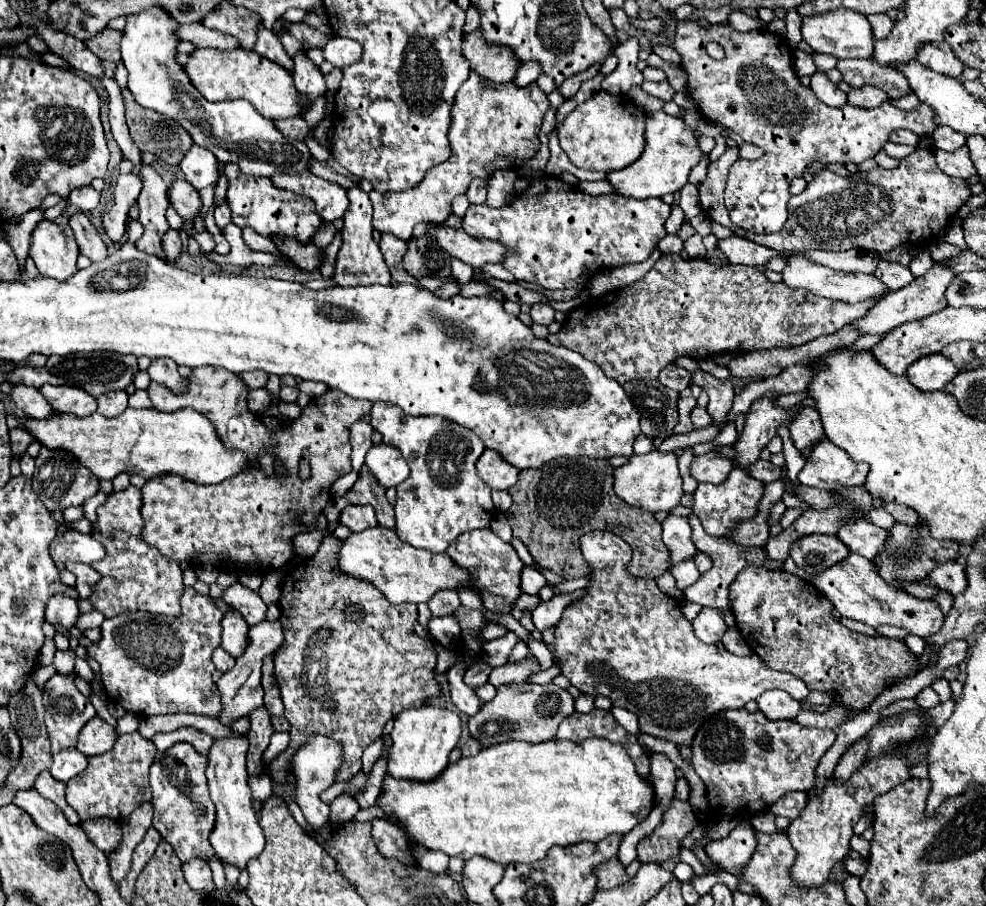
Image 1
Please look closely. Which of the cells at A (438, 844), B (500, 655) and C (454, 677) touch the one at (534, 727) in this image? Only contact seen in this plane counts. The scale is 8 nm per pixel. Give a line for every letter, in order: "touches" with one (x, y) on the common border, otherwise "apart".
A: touches (518, 740)
B: apart
C: touches (477, 710)

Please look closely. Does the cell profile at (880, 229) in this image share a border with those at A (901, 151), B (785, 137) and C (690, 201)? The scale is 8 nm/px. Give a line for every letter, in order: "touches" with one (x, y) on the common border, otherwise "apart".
A: touches (907, 154)
B: touches (745, 228)
C: touches (698, 198)

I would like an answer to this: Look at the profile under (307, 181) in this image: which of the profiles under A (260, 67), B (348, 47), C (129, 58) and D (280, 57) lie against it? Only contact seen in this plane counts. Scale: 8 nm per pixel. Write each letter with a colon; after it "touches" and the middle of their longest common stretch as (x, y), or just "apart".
A: apart
B: apart
C: touches (288, 172)
D: apart

